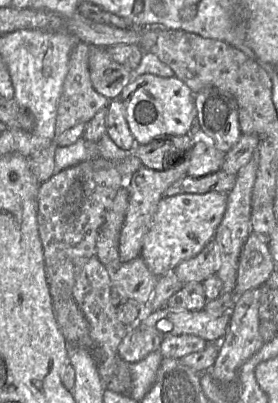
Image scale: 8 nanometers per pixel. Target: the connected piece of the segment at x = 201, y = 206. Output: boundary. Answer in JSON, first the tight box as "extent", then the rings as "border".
{"extent":[140,193,227,276],"border":[[[182,193],[166,195],[159,202],[149,231],[144,237],[140,257],[156,276],[174,271],[182,262],[199,254],[215,238],[227,207],[227,193]]]}

